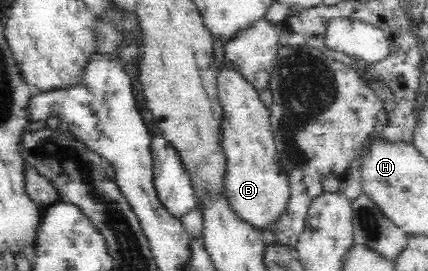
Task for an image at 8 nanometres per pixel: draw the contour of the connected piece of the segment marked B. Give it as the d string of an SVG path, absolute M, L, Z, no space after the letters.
M227 58L223 62L216 60L216 71L217 98L222 110L219 146L225 160L222 194L228 199L231 209L236 212L239 218L253 224L261 231L269 230L269 226L284 211L290 196L287 176L277 163L277 150L270 131L270 110L259 98L259 92L255 85L243 77L243 73L235 67L235 63Z

